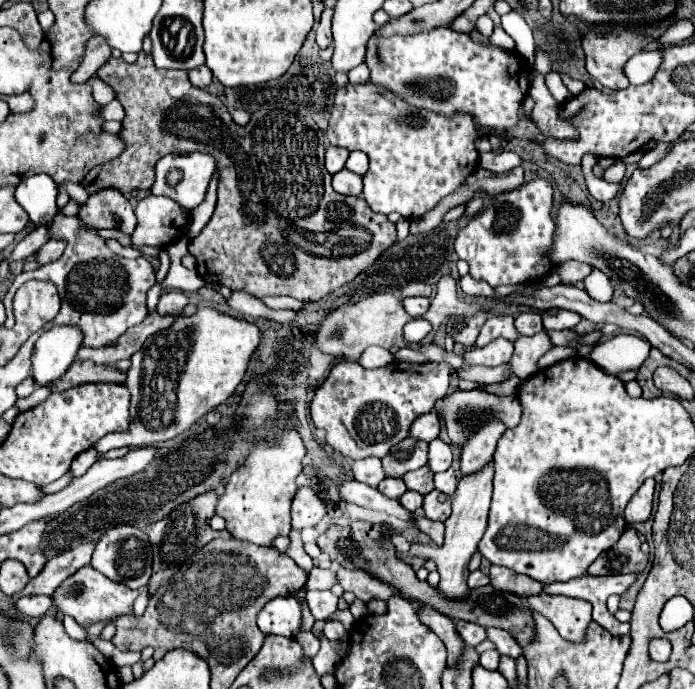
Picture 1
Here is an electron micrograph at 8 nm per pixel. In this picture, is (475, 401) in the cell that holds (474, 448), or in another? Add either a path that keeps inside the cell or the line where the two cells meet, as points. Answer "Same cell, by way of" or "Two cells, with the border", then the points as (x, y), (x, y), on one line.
Two cells, with the border (462, 449), (464, 444), (470, 439), (470, 436), (473, 436), (479, 430), (479, 427), (489, 421), (489, 419), (496, 417), (503, 423)

